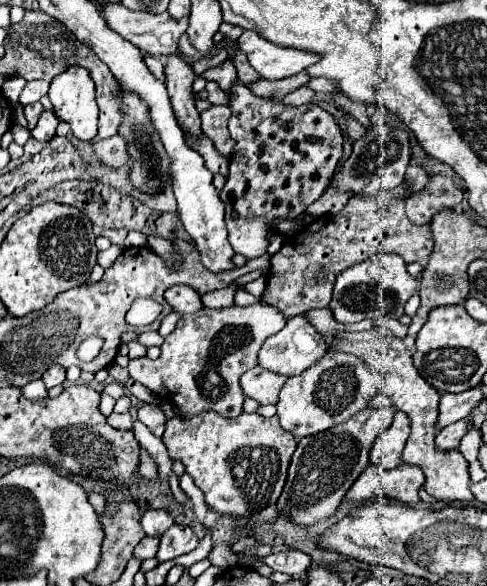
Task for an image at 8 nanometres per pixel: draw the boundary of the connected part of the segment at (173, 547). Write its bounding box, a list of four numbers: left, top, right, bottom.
[157,524,199,562]

